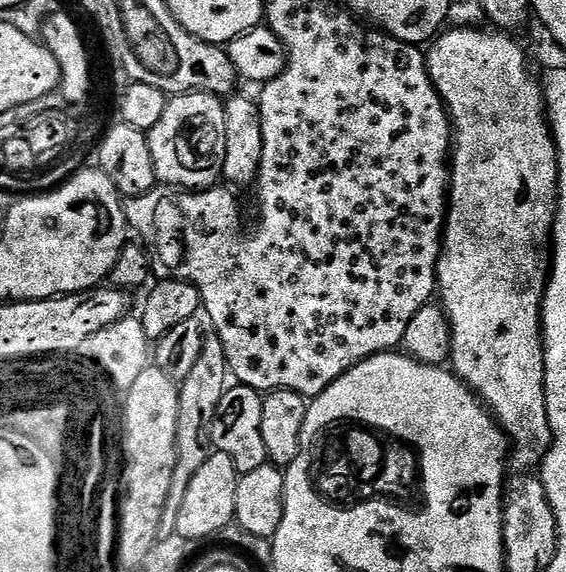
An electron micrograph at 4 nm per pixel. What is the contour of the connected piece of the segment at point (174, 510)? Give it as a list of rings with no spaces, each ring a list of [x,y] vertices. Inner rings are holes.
[[[208,331],[203,338],[203,348],[195,366],[179,384],[177,446],[178,462],[174,466],[172,483],[169,484],[169,496],[166,497],[161,524],[158,526],[159,539],[163,540],[176,533],[177,515],[185,500],[186,489],[193,480],[193,475],[205,464],[213,447],[211,444],[211,426],[221,402],[221,396],[229,384],[229,371],[224,345],[214,331]]]

